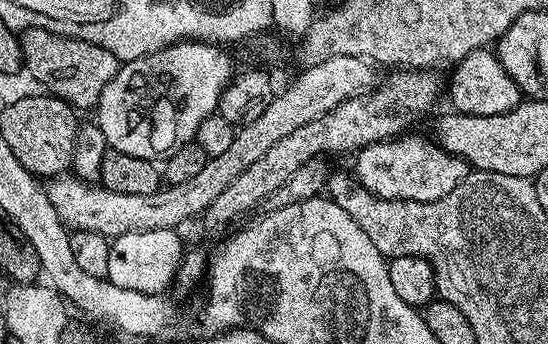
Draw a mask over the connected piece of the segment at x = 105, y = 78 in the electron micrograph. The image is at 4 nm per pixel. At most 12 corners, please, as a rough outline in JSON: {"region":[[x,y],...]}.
{"region":[[46,28],[18,34],[47,93],[91,111],[121,63]]}

